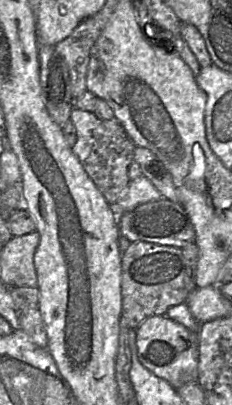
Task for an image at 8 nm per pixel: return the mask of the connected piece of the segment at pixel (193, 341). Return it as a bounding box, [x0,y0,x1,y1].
[136,315,199,389]

